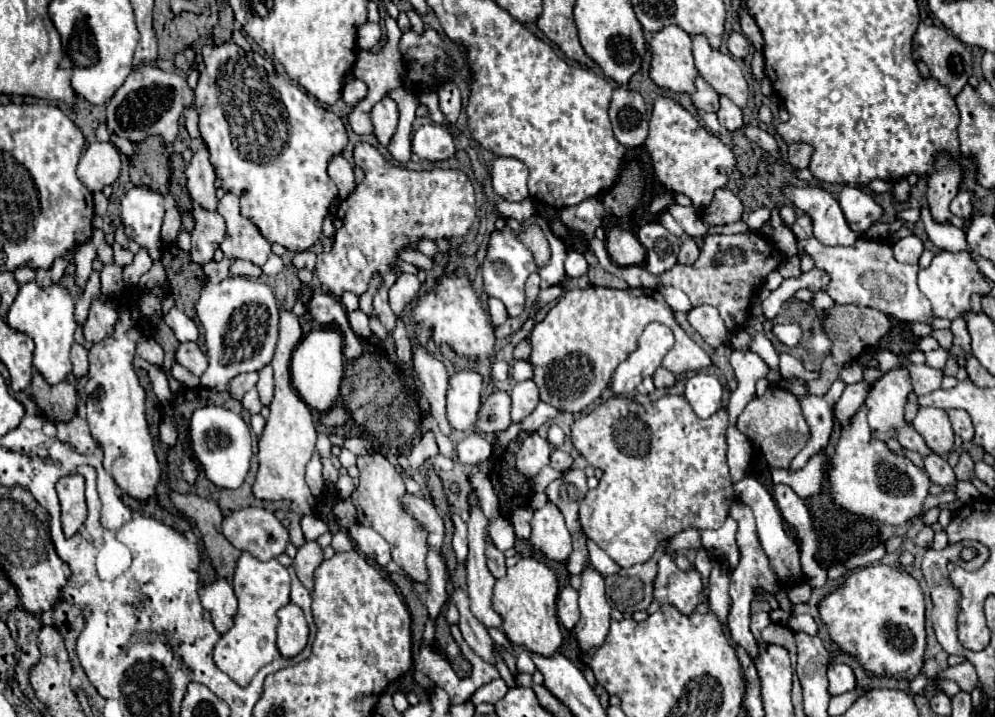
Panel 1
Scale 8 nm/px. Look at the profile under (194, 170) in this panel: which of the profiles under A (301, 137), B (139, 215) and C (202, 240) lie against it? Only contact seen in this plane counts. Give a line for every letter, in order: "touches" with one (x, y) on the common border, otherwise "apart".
A: touches (210, 162)
B: apart
C: touches (204, 208)

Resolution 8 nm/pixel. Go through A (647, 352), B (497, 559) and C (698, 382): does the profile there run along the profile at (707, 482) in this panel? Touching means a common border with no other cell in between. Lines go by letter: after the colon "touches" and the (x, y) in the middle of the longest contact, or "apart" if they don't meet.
A: touches (621, 395)
B: apart
C: touches (695, 412)

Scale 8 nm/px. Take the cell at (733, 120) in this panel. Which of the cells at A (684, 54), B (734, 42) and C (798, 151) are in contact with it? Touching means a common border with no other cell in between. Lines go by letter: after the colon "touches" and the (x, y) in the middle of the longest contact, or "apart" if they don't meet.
A: apart
B: apart
C: apart

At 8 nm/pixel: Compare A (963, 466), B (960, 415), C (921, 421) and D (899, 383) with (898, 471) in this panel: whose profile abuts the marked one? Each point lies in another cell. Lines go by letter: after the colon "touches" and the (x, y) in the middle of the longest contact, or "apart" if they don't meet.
A: apart
B: apart
C: apart
D: touches (869, 426)

